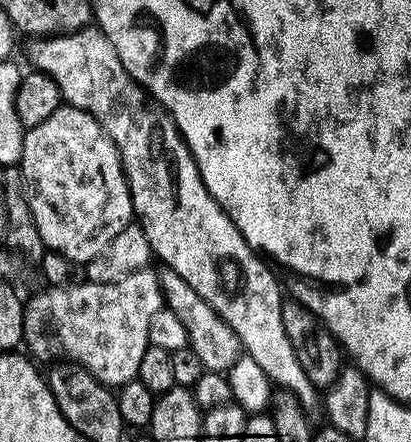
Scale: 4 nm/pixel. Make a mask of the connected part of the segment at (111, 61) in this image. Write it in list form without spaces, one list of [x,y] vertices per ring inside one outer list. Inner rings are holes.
[[[97,26],[82,27],[68,35],[52,35],[43,38],[41,42],[31,43],[34,43],[30,47],[30,59],[34,62],[31,64],[52,77],[63,100],[71,107],[87,111],[116,145],[130,186],[134,219],[148,236],[148,245],[152,245],[154,259],[160,261],[162,267],[171,267],[176,274],[184,277],[184,281],[188,281],[188,285],[192,285],[192,289],[196,289],[196,293],[200,293],[200,297],[204,297],[204,301],[208,301],[208,305],[216,309],[219,317],[238,334],[243,352],[250,355],[252,361],[260,365],[260,369],[264,369],[271,384],[277,385],[283,391],[290,391],[307,413],[313,412],[317,403],[319,406],[320,391],[312,385],[312,381],[308,381],[308,373],[300,369],[296,349],[292,349],[292,341],[288,341],[288,333],[284,333],[284,291],[280,280],[261,254],[253,251],[248,241],[244,241],[240,229],[236,229],[236,225],[228,217],[228,213],[224,213],[212,193],[208,193],[190,152],[190,146],[183,141],[182,134],[178,132],[178,126],[170,114],[155,99],[150,98],[145,89],[126,72],[116,49]]]

